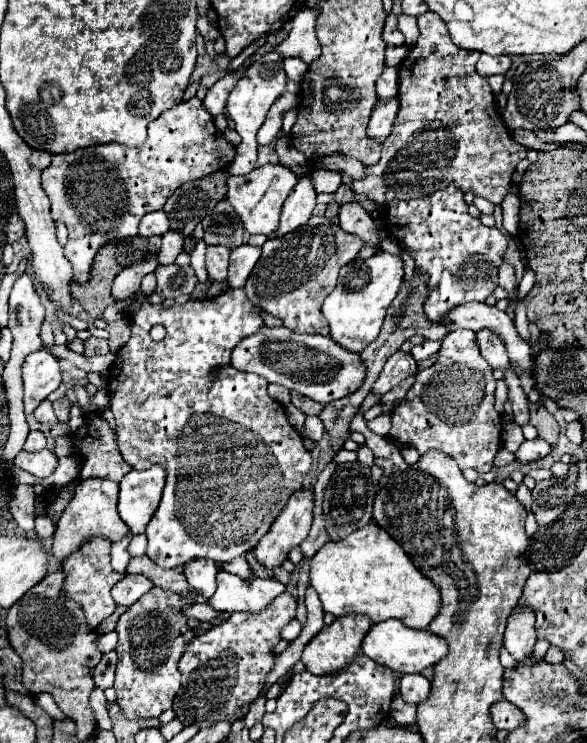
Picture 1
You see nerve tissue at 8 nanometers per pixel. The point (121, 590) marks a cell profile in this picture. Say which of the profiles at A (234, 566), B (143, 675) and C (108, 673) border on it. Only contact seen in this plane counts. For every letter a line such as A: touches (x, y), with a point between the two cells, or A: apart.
A: apart
B: touches (140, 597)
C: apart

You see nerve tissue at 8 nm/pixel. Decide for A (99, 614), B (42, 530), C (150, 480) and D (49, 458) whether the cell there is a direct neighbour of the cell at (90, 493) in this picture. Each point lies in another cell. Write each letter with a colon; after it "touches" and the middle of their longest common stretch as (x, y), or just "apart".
A: touches (86, 541)
B: touches (53, 532)
C: touches (118, 511)
D: apart

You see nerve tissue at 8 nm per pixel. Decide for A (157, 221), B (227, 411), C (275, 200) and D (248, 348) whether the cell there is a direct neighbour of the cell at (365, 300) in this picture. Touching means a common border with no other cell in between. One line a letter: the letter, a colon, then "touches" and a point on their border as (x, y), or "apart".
A: apart
B: apart
C: apart
D: touches (342, 346)

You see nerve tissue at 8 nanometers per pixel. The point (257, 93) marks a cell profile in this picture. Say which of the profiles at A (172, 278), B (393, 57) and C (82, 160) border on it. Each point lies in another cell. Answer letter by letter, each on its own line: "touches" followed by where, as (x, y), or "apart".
A: apart
B: apart
C: touches (232, 159)

